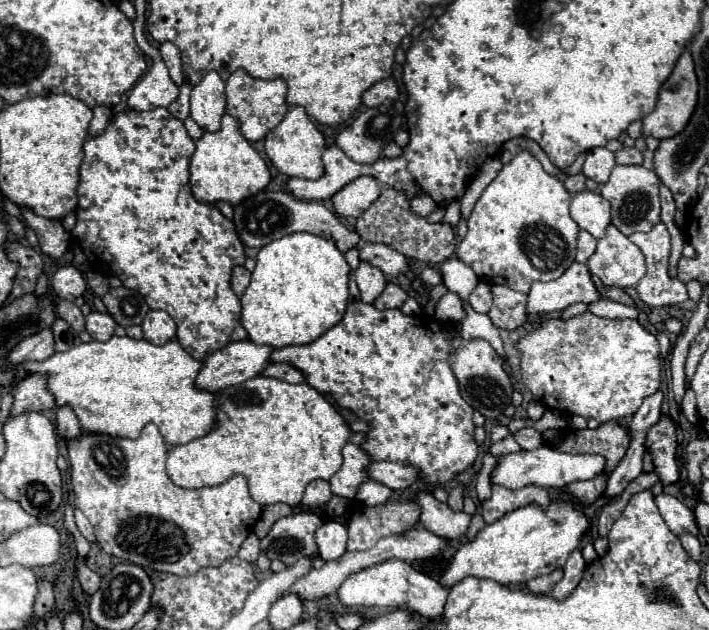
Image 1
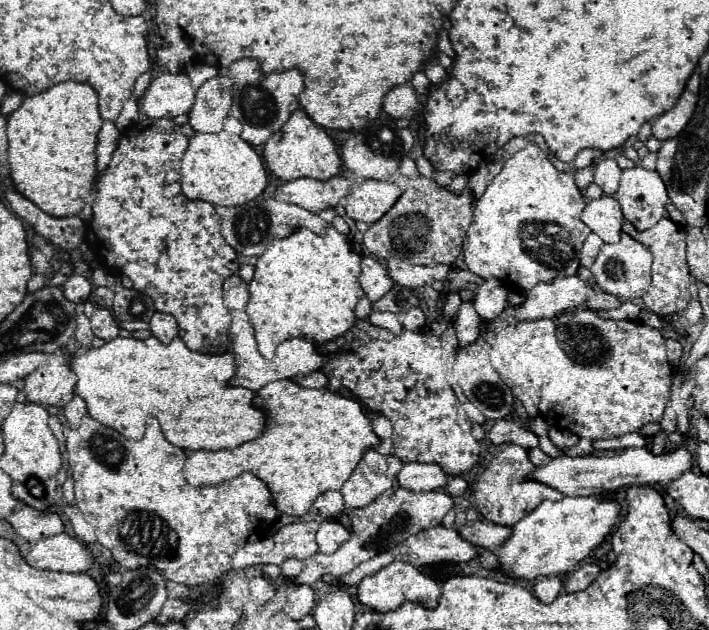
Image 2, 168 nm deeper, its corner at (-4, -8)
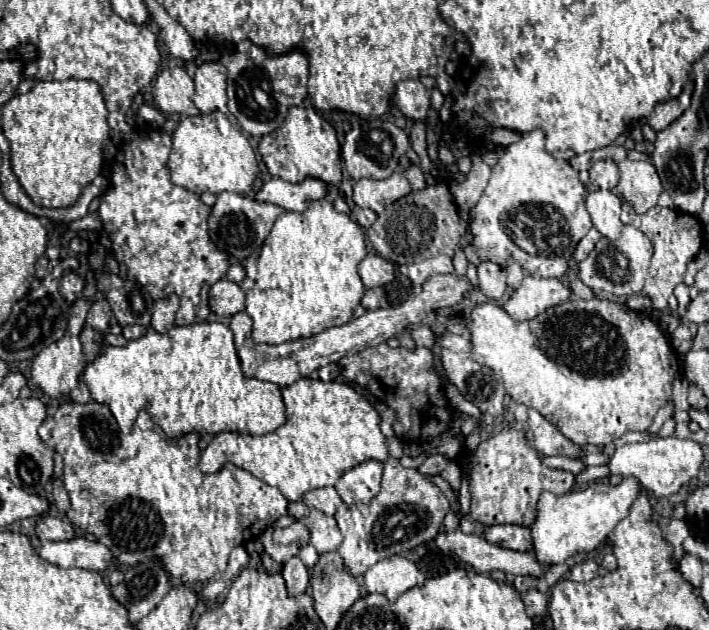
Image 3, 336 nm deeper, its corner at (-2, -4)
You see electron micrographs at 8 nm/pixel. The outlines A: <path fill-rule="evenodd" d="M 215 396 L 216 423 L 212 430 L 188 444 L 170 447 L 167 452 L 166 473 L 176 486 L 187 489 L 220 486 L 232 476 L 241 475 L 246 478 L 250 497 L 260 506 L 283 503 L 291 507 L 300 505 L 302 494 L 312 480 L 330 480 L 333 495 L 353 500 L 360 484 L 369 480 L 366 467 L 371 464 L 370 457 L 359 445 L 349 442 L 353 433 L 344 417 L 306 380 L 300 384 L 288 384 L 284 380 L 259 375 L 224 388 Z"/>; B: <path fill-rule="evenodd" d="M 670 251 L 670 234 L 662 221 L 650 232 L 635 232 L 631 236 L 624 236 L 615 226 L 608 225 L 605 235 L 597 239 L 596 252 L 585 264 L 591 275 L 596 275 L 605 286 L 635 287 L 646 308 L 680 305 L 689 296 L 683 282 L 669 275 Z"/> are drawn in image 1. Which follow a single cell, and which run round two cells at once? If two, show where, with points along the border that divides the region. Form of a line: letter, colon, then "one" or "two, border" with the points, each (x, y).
A: two, border (348, 441), (340, 451), (342, 462), (330, 479)
B: two, border (627, 236), (640, 250), (645, 264), (645, 272), (636, 284), (636, 287)

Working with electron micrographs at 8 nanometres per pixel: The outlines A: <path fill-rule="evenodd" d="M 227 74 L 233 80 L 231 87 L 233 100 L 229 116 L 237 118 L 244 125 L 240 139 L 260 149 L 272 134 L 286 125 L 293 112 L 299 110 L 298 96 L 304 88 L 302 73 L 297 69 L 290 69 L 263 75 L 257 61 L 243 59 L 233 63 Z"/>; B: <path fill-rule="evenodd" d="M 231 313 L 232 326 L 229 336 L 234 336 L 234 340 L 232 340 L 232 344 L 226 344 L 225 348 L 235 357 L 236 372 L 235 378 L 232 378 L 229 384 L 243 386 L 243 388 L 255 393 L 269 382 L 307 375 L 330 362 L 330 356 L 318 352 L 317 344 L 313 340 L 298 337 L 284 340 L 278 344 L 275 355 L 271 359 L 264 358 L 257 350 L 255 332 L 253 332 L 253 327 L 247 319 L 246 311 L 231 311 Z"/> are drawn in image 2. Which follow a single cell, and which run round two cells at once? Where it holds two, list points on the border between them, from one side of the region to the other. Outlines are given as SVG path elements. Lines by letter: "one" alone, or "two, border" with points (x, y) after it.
A: one
B: one

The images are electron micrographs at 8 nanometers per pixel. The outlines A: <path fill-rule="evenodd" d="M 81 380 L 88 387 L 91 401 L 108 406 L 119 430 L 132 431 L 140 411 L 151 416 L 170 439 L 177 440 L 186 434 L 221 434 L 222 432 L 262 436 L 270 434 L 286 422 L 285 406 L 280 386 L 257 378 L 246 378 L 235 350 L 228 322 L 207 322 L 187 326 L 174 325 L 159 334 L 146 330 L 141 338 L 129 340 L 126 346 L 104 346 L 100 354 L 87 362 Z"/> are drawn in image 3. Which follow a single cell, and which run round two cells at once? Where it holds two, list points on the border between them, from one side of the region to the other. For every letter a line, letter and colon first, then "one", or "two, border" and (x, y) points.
A: one

